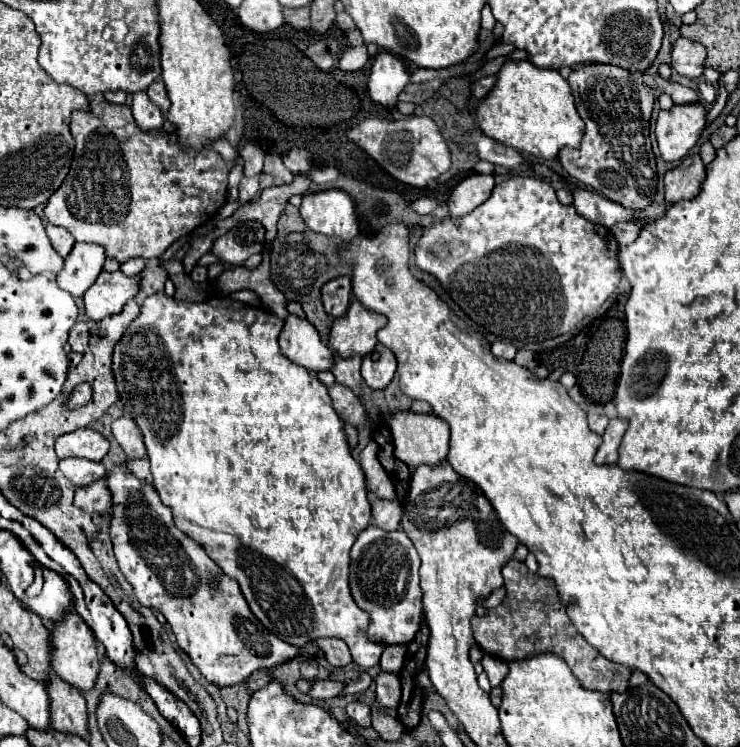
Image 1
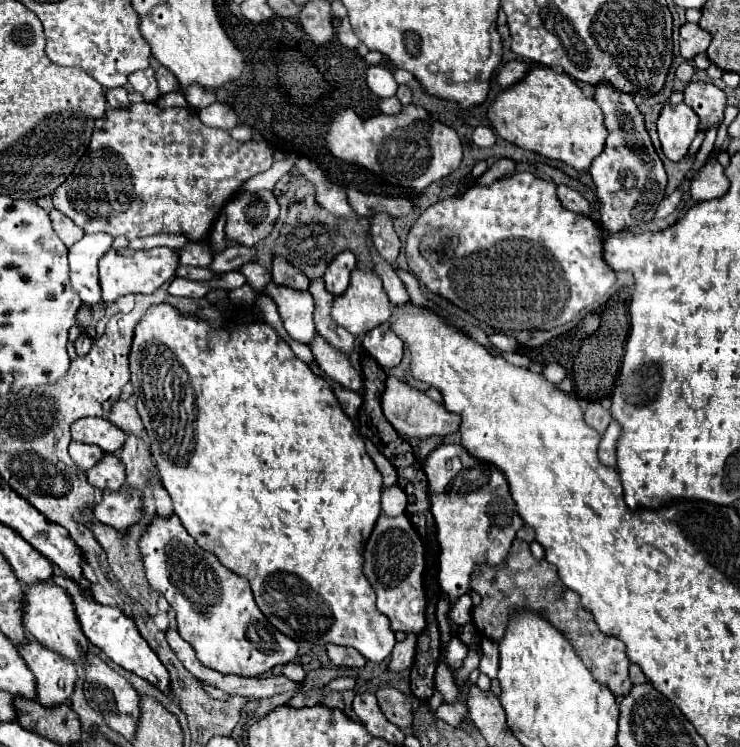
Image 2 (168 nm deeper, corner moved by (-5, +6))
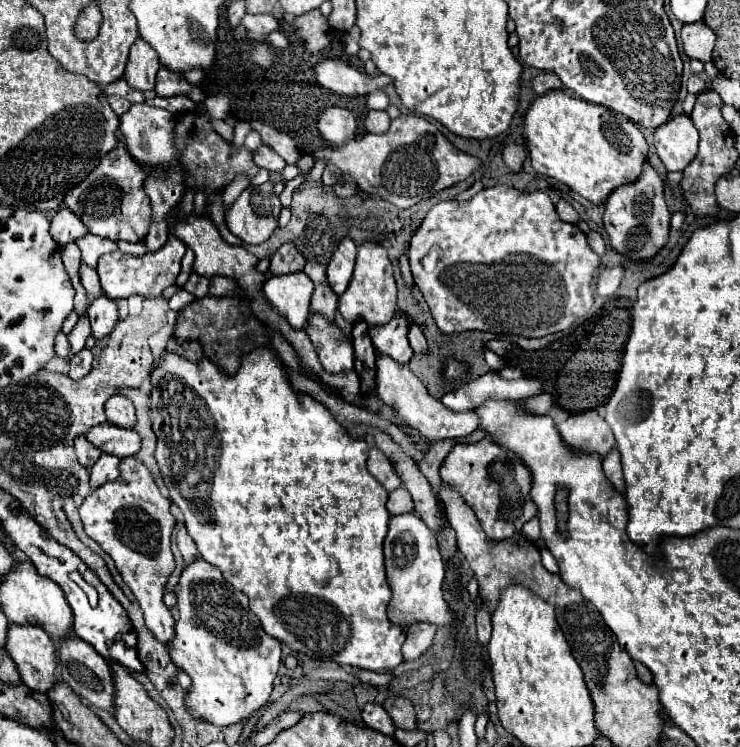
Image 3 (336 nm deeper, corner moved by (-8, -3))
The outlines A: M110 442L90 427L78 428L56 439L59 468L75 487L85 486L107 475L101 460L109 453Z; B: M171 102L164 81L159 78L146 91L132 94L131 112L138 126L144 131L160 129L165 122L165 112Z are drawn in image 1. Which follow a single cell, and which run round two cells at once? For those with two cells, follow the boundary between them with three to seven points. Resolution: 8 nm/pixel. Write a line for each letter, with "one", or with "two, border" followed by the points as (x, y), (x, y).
A: two, border (59, 459), (77, 456), (100, 462)
B: two, border (145, 91), (149, 99), (163, 114)

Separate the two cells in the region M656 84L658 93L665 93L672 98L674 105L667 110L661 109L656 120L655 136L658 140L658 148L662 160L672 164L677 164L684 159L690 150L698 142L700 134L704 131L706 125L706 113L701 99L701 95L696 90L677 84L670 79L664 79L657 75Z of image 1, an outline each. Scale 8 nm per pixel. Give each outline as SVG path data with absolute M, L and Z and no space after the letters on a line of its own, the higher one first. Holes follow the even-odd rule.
M657 75L656 84L658 93L665 93L672 98L674 105L695 104L702 102L701 95L696 90L677 84L670 79L664 79Z
M703 102L660 110L655 136L664 162L677 164L688 155L704 131L706 113Z

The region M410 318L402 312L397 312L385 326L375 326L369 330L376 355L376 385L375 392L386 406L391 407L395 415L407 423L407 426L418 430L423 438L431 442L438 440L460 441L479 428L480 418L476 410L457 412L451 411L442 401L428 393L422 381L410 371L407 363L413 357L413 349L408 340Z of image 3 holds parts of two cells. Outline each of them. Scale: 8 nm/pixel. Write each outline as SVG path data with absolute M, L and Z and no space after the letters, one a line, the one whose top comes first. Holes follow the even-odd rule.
M397 312L385 326L375 326L369 330L377 354L388 355L397 363L407 364L413 357L413 349L408 340L410 318Z
M376 355L377 396L386 406L391 407L395 415L407 423L407 426L418 430L423 438L431 442L438 440L460 441L479 428L480 418L476 410L457 412L451 411L442 401L428 393L422 381L408 369L407 364L397 363L388 355Z

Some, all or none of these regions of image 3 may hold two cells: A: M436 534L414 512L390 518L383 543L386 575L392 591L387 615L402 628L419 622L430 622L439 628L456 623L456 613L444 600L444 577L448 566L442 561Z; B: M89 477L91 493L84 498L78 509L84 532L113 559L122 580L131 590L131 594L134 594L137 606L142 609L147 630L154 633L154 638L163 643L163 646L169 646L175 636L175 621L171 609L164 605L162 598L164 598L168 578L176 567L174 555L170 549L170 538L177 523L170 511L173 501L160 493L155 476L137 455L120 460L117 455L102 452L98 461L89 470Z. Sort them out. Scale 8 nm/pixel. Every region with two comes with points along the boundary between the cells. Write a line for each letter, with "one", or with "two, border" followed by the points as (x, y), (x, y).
A: one
B: two, border (121, 460), (118, 466), (117, 477), (103, 482), (91, 490)

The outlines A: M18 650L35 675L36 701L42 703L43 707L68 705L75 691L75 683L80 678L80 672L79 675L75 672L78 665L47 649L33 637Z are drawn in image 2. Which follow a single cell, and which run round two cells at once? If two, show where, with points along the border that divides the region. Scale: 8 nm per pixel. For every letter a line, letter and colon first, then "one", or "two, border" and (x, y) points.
A: one

